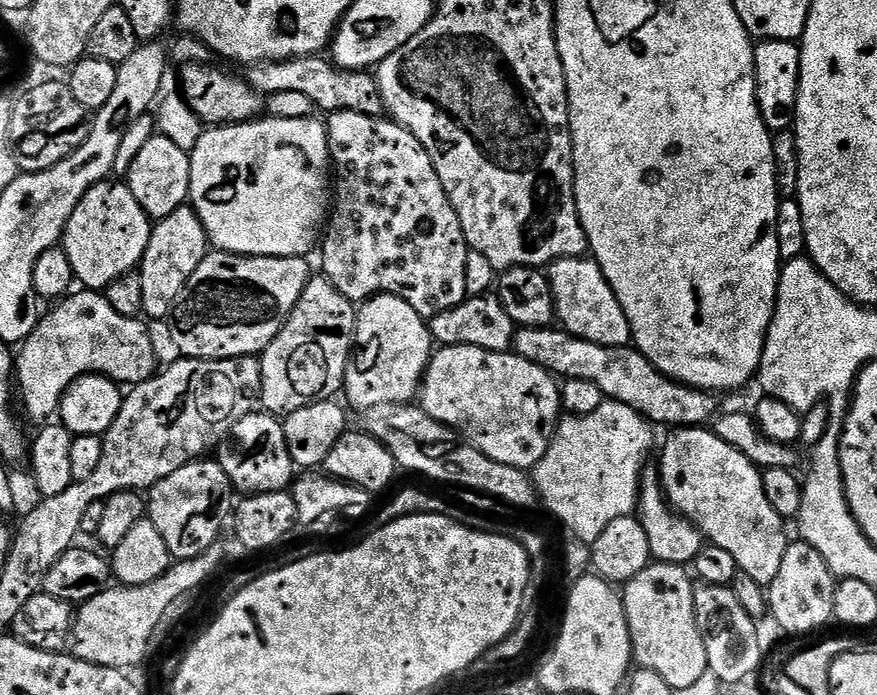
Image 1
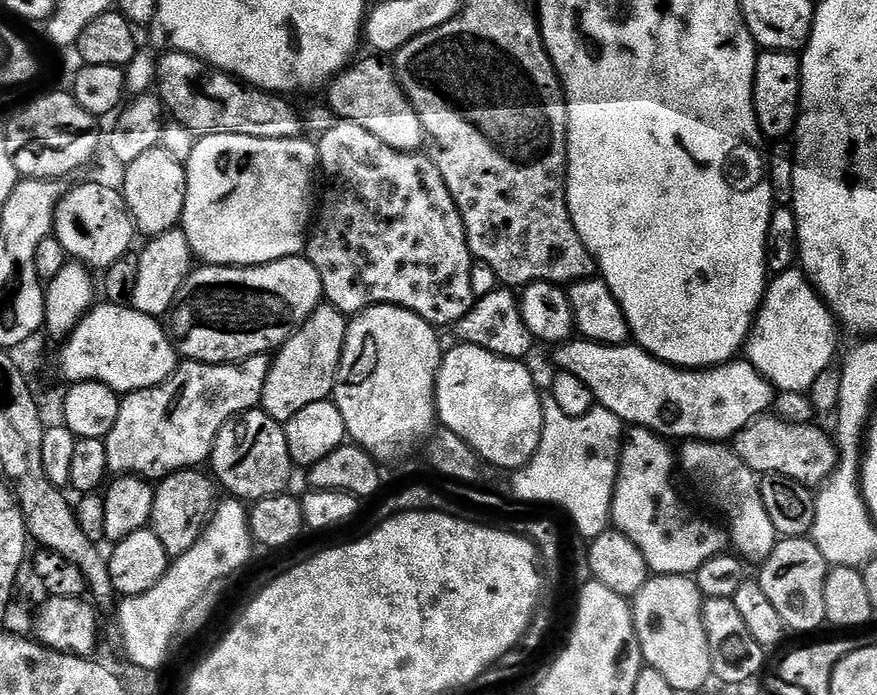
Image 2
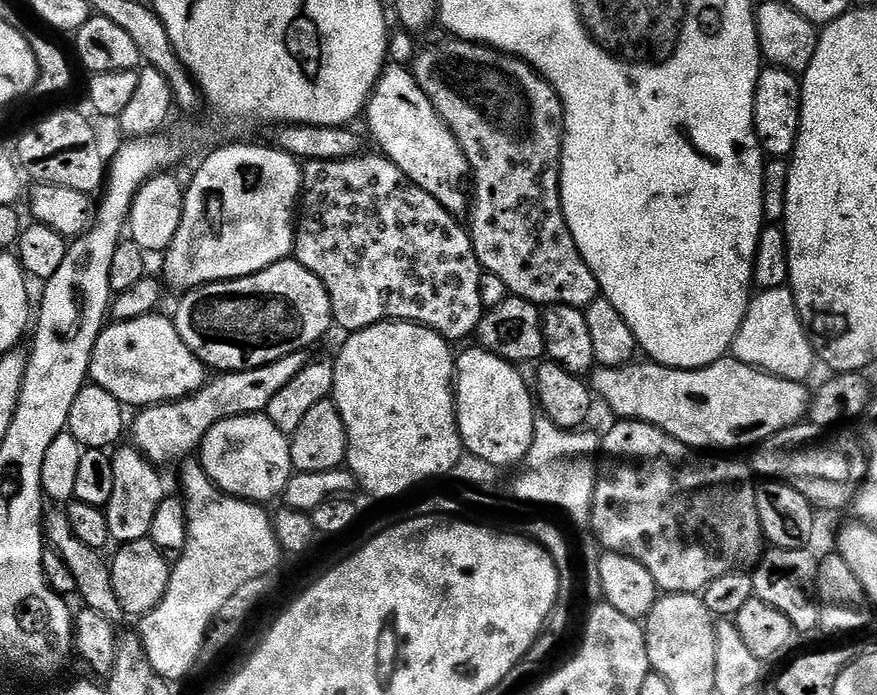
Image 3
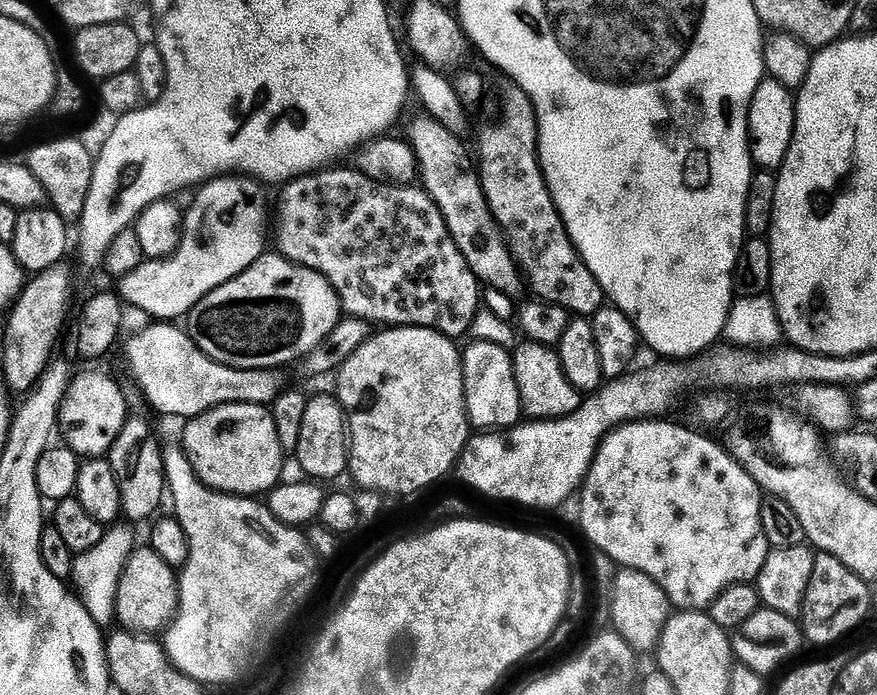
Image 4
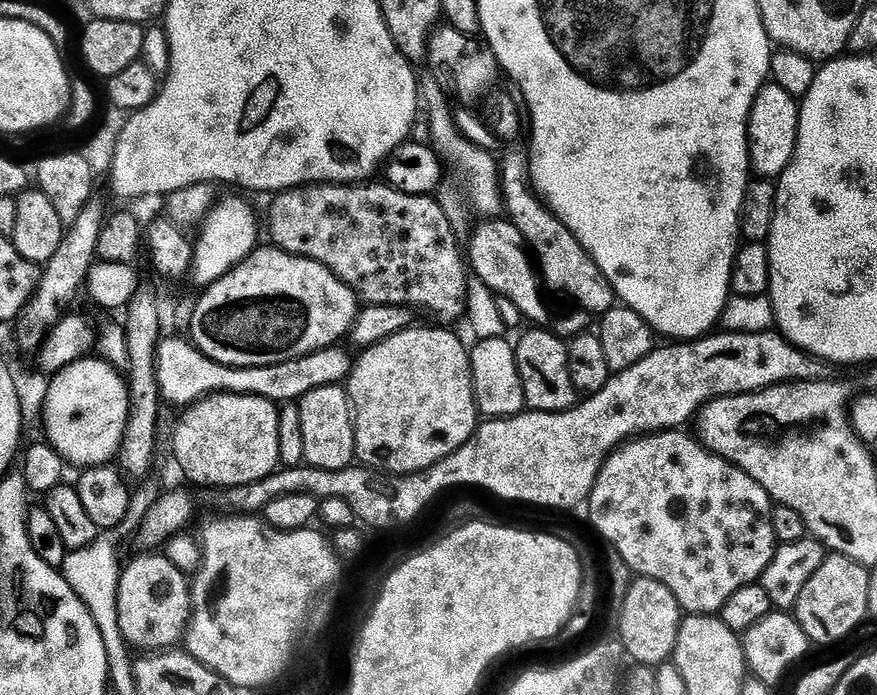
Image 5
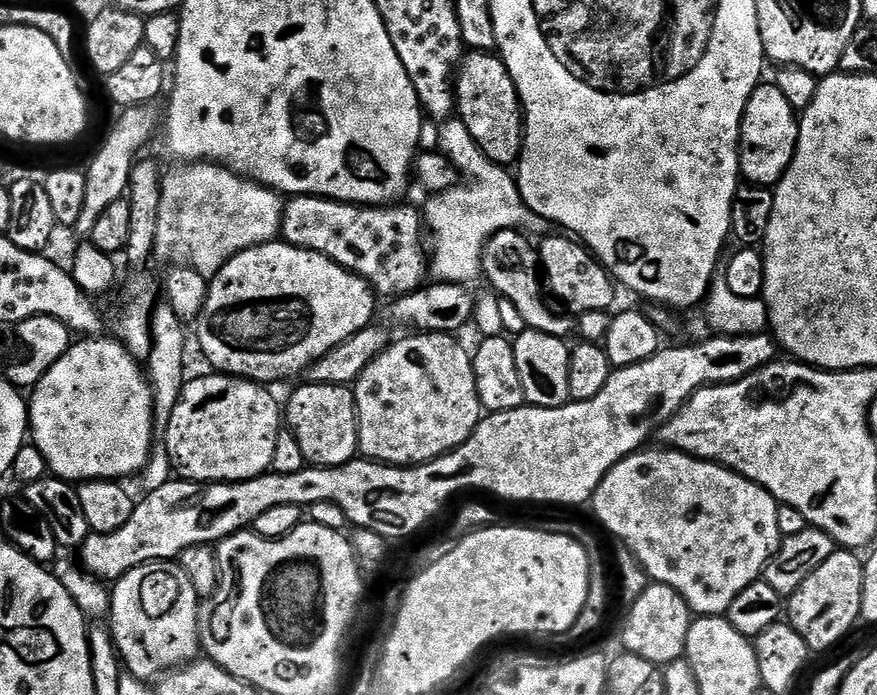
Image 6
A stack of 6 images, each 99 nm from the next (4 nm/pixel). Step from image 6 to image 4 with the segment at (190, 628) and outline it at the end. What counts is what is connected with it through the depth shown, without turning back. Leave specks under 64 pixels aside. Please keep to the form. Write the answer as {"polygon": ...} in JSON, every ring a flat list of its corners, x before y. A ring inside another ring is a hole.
{"polygon":[[150,546,137,547,126,562,118,586,116,599,116,620,127,631,141,634,156,634,169,623,176,613,180,601,180,585,177,573],[161,627,161,628,160,628],[160,628,160,629,159,629]]}

